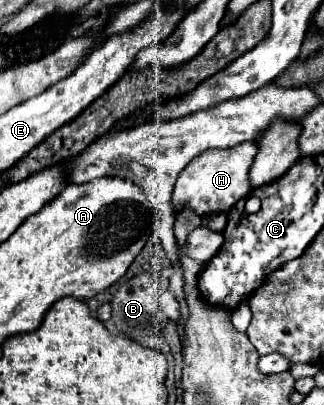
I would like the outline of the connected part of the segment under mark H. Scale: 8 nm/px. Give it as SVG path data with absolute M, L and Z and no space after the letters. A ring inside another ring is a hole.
M240 143L232 149L208 149L194 157L184 167L174 185L172 191L174 213L180 213L186 207L194 211L198 217L212 213L228 213L228 209L232 209L240 199L244 199L250 193L250 183L246 177L256 151L258 149L254 143Z

